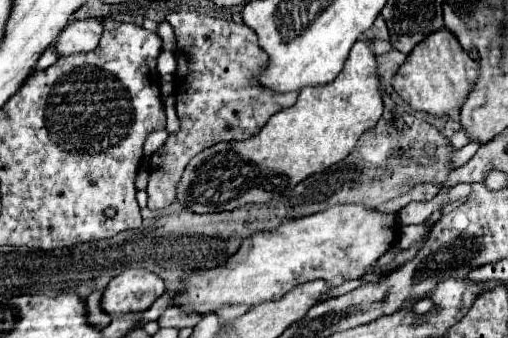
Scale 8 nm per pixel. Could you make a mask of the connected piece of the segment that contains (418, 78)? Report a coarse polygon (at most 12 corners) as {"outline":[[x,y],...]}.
{"outline":[[443,28],[415,46],[393,88],[441,118],[463,106],[479,62]]}

